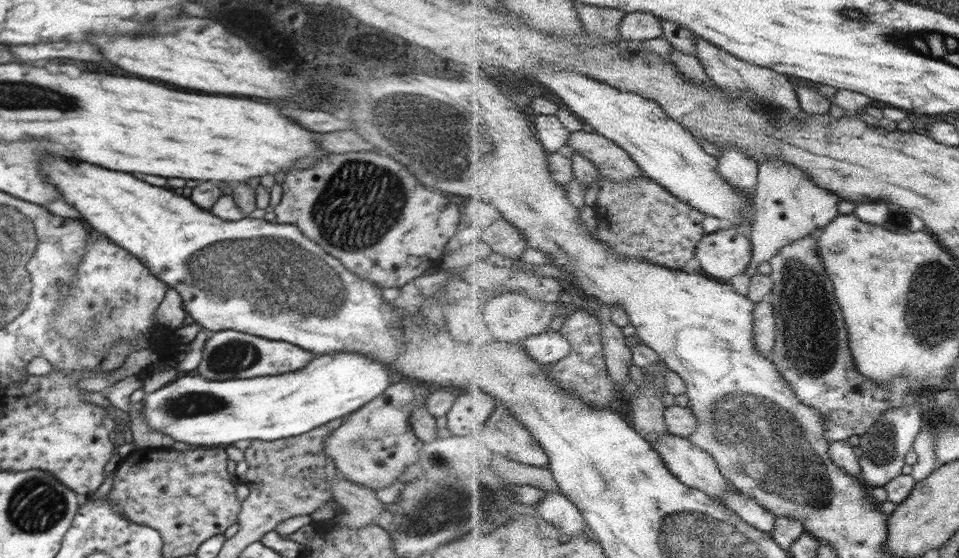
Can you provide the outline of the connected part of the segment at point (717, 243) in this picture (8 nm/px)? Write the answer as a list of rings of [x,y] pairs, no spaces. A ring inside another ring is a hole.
[[[738,226],[706,234],[698,246],[697,258],[704,272],[716,280],[732,280],[746,274],[754,261],[754,244]]]

